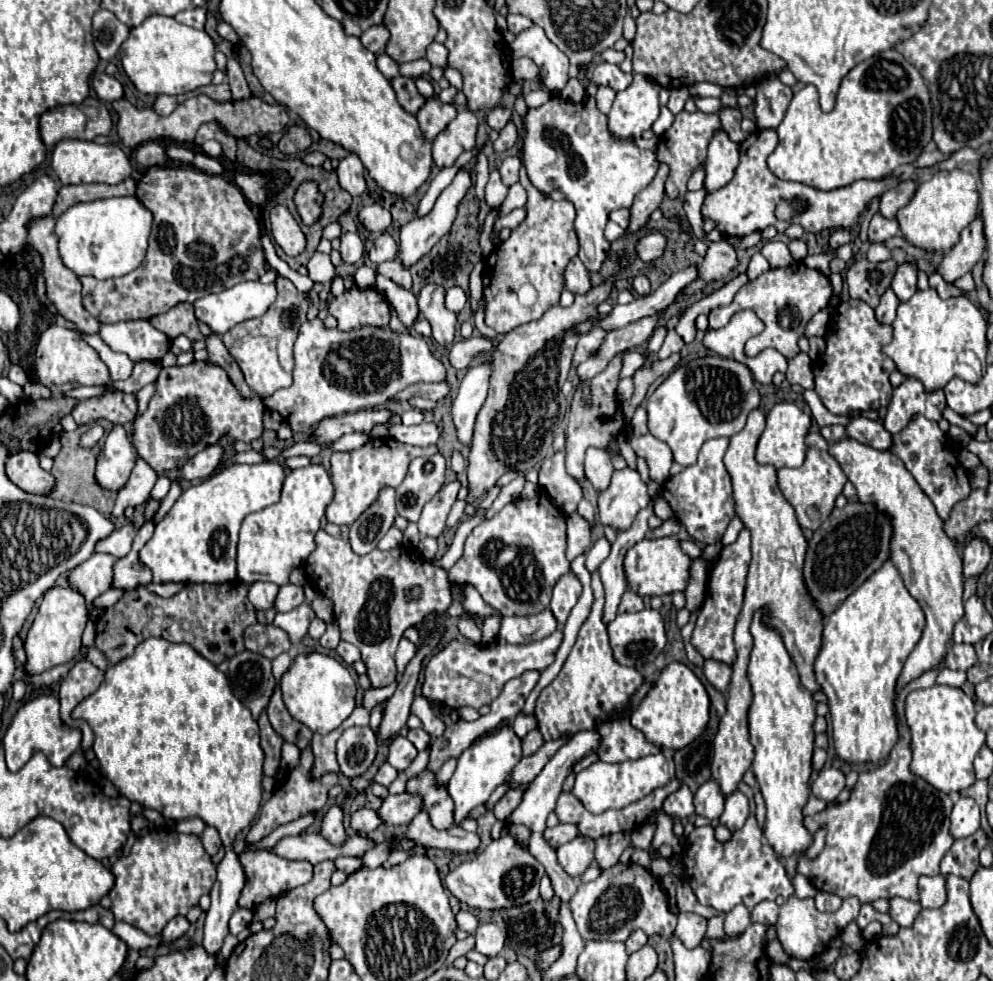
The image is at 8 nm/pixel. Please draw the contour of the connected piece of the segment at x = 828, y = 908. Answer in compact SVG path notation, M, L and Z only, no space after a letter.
M818 891L814 899L816 899L816 909L824 911L824 913L836 911L842 903L842 899L838 895L832 895L832 893L826 893L826 891Z

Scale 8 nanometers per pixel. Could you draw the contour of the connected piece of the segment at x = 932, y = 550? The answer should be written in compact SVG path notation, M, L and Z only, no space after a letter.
M842 439L830 445L830 455L840 463L848 481L856 487L860 503L876 503L878 511L884 511L892 523L890 561L898 567L906 589L920 603L926 615L926 627L922 639L904 663L904 669L896 683L896 695L914 679L938 667L948 653L954 625L964 617L964 577L962 557L952 539L944 535L944 521L938 517L934 503L920 491L916 479L904 469L902 461L890 451L878 451L854 439Z

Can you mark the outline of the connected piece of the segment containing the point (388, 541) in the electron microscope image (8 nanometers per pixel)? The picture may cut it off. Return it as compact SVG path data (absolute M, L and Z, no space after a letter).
M392 527L392 529L386 533L386 537L378 543L378 549L390 551L390 549L396 549L400 543L402 543L402 533L400 533L396 527Z

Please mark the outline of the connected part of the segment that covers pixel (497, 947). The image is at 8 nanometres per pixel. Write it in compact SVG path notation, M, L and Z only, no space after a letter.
M484 923L476 931L476 951L496 957L505 945L507 933L505 929L499 928L494 923Z

